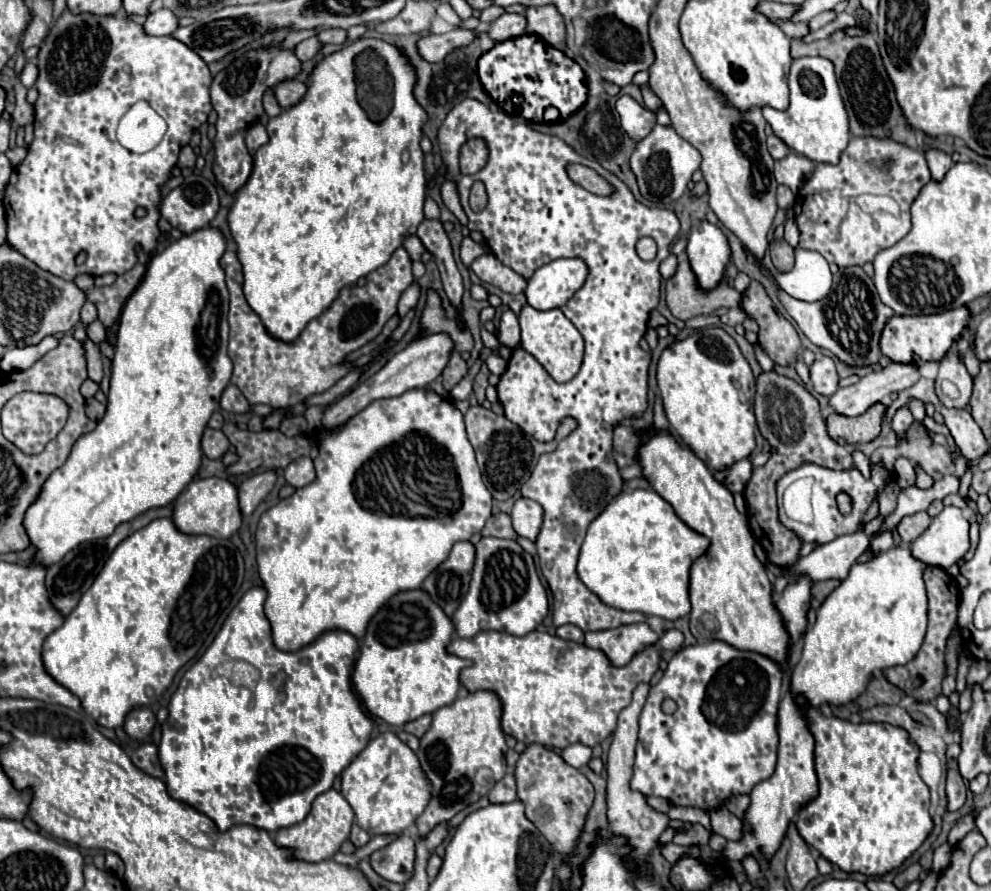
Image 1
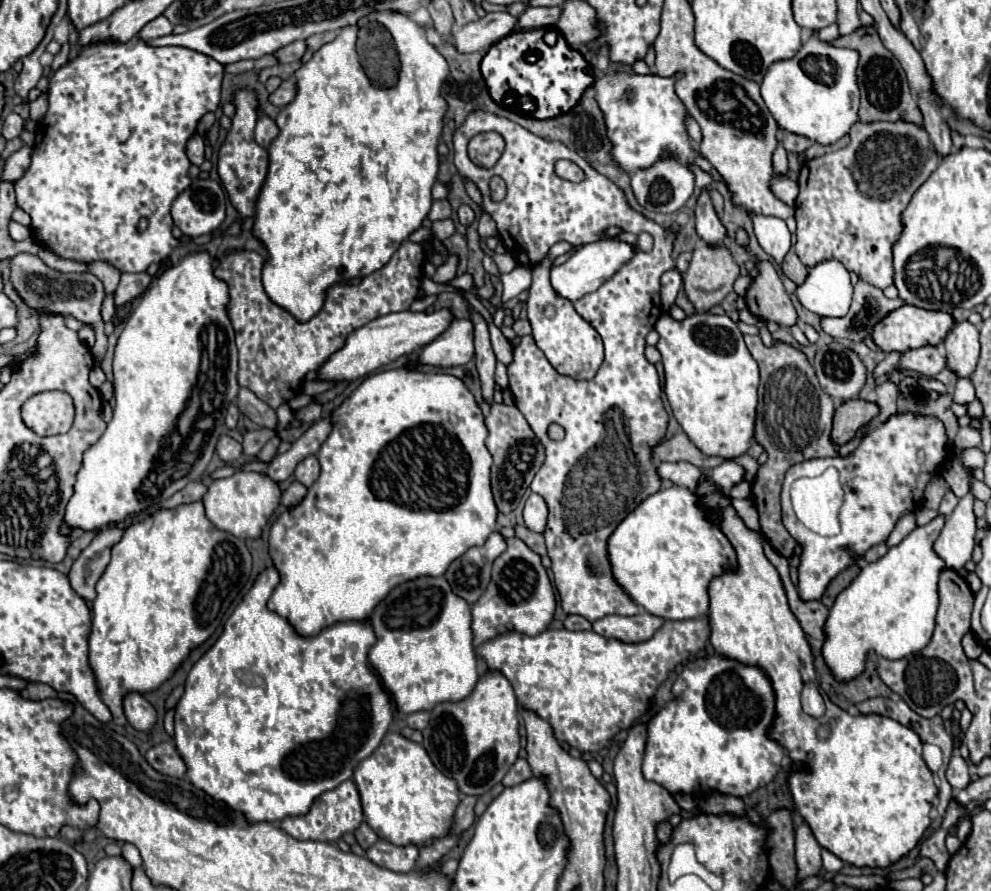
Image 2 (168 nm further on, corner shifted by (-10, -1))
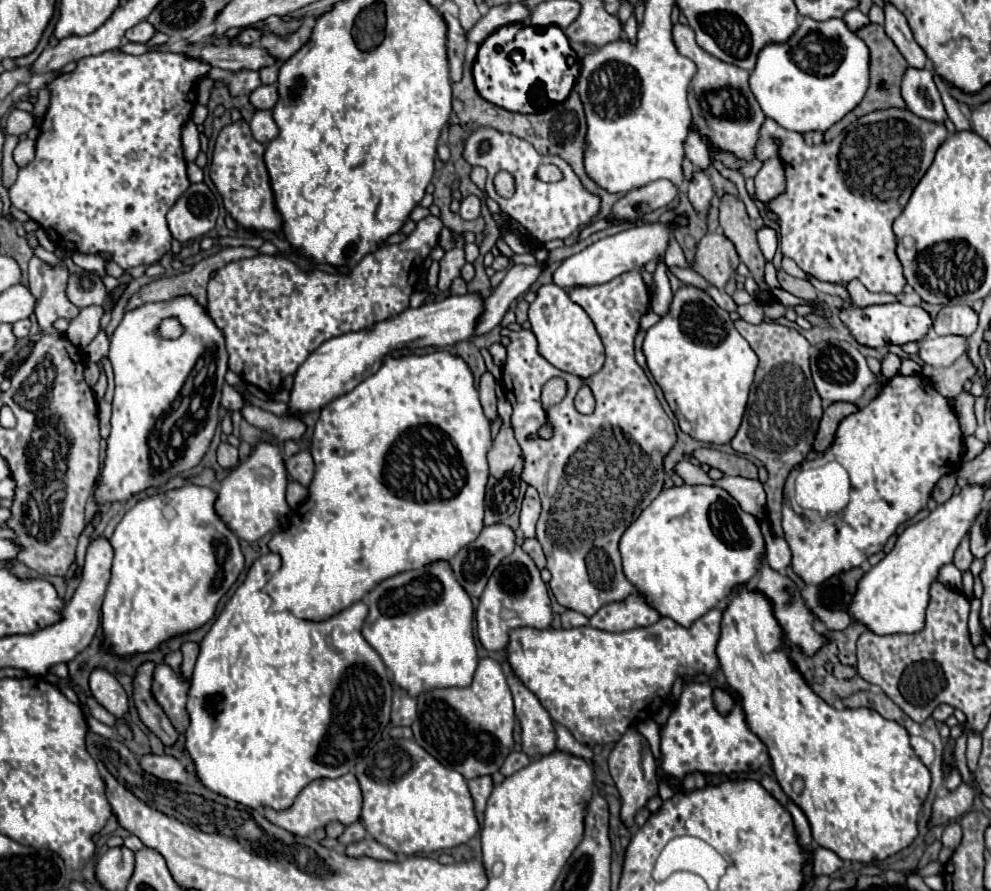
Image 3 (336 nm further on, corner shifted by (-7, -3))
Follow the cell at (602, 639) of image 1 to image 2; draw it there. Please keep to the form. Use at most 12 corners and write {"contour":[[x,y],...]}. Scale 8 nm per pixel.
{"contour":[[610,614],[592,624],[594,632],[622,642],[644,642],[662,618]]}

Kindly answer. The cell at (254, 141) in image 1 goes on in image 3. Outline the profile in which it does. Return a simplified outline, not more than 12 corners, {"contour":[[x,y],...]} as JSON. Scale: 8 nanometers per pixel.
{"contour":[[267,110],[255,112],[251,120],[253,138],[269,144],[279,128]]}

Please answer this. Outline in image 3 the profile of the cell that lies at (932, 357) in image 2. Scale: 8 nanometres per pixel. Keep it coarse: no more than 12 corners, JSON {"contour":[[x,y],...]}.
{"contour":[[929,336],[919,360],[947,368],[967,350],[963,336]]}

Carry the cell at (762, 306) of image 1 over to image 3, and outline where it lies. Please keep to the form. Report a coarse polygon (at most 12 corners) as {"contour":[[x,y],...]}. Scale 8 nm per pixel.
{"contour":[[725,196],[719,224],[753,274],[757,302],[775,302],[765,258],[739,198]]}

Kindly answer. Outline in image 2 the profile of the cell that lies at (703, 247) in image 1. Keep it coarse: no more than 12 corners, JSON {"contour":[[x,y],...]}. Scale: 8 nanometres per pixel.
{"contour":[[708,190],[698,194],[696,230],[712,246],[726,230],[712,208]]}

